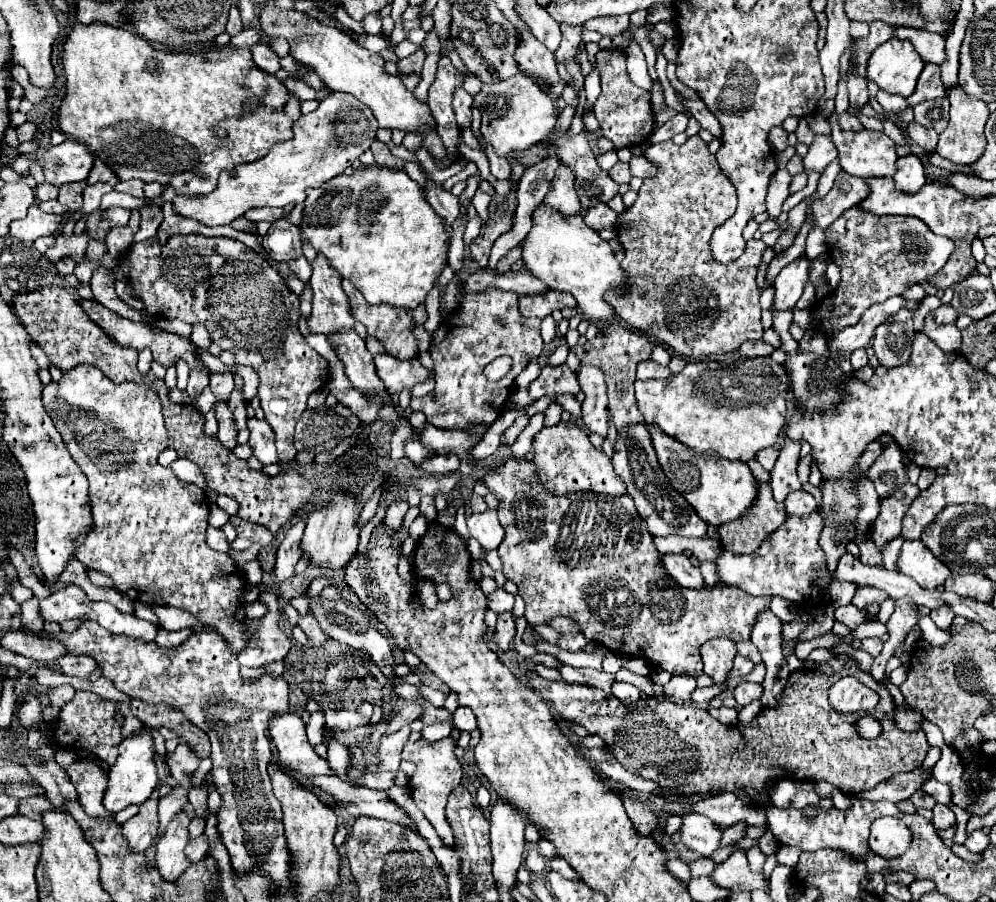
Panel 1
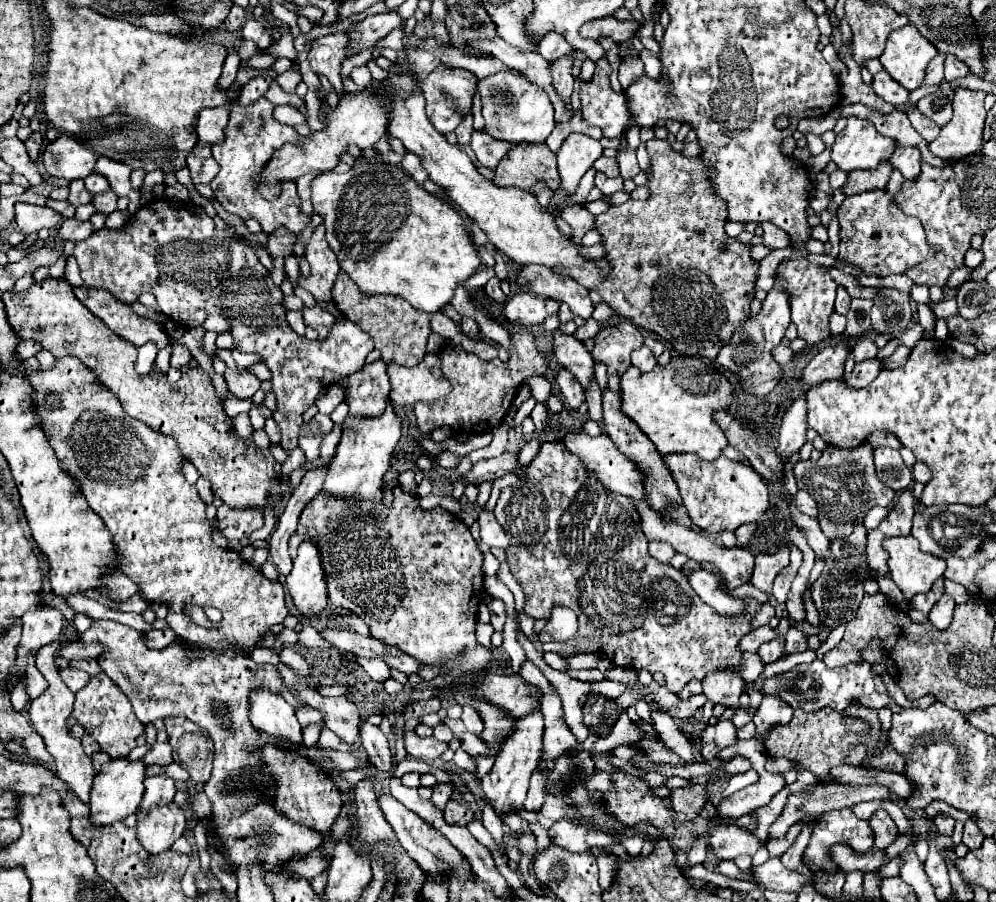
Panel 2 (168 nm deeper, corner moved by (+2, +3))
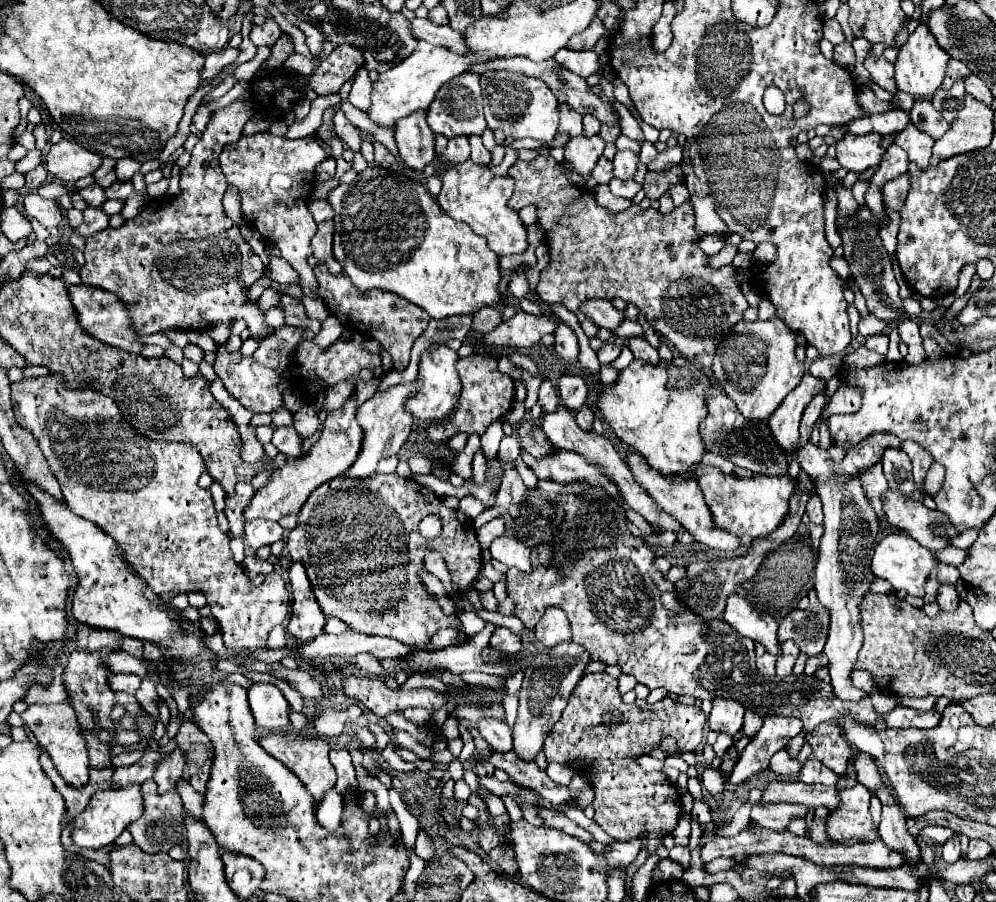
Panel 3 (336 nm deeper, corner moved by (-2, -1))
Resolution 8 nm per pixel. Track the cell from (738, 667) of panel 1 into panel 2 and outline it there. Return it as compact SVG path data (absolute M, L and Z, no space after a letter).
M744 653L742 657L742 675L744 681L754 681L760 673L764 671L764 661L760 659L758 653Z

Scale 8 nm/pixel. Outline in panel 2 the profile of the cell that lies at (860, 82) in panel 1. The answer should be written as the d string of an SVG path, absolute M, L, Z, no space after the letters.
M850 117L848 125L842 133L836 135L836 143L832 145L832 161L838 165L838 169L842 171L854 171L854 169L876 169L880 165L880 161L890 159L894 151L894 141L880 135L876 131L876 127L872 127L872 123Z

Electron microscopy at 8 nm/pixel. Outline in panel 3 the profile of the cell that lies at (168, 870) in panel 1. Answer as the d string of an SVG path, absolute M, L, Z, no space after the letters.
M152 779L142 783L142 791L144 791L144 813L140 819L136 819L134 823L128 825L128 831L134 837L134 843L146 851L146 853L160 853L160 851L170 851L174 845L180 845L184 839L184 807L182 807L182 799L176 791L168 791L164 795L156 793L156 783Z

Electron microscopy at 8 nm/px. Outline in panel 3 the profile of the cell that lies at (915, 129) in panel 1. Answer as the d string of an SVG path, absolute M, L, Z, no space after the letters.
M916 99L910 111L910 117L912 117L912 123L932 139L942 137L950 129L950 125L944 119L940 119L940 113L932 107L928 99Z

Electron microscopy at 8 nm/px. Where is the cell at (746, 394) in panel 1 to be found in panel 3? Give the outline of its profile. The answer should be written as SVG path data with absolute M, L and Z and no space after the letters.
M632 361L620 371L614 387L604 387L598 407L622 443L644 455L648 463L662 473L684 473L702 461L706 445L700 437L700 421L706 417L706 391L712 379L698 367L658 363L650 367L644 361Z

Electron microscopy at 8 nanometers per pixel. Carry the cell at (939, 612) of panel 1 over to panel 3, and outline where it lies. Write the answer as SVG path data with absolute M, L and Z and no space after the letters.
M942 585L938 589L938 597L936 597L936 603L940 605L942 611L954 611L956 605L958 605L958 593L954 589L954 585Z

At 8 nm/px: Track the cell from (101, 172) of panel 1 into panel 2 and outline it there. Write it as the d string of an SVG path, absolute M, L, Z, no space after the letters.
M100 157L98 163L96 163L96 171L108 179L110 189L118 197L128 197L130 199L128 213L134 215L140 209L140 193L130 185L130 173L132 173L132 169L128 165L124 165L124 163L112 161L108 157Z

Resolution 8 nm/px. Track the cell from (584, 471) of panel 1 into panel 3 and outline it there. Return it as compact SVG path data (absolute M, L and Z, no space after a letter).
M628 451L626 455L626 463L632 471L632 477L636 483L640 483L642 489L646 489L648 495L652 495L652 499L658 503L658 507L662 511L668 511L674 519L678 519L682 523L682 527L692 533L692 537L698 543L704 543L712 549L720 549L724 553L734 553L740 547L740 537L728 535L726 531L720 531L714 523L712 523L712 515L708 511L708 505L704 503L704 495L696 483L696 479L686 477L682 473L678 475L664 475L662 471L656 471L654 467L648 465L648 461L642 455L636 455L634 451Z

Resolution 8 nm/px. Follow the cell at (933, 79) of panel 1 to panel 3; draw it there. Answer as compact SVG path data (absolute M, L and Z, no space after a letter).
M950 59L948 61L948 67L946 67L946 77L942 81L942 89L950 89L952 83L956 79L962 79L964 75L970 75L970 69L962 63L962 61L956 61L956 59Z

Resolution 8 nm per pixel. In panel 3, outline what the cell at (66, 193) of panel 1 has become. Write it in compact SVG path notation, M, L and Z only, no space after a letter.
M92 183L92 185L86 187L86 189L80 189L78 193L80 193L80 197L86 201L88 207L100 207L100 205L106 201L104 189L102 189L102 187L96 187L96 183Z

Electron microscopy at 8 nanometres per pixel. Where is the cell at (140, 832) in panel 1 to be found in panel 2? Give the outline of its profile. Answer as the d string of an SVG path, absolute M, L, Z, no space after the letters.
M166 775L146 777L144 785L146 785L146 791L144 791L144 797L142 797L142 803L140 803L140 809L138 809L138 815L140 817L146 817L148 815L148 809L154 803L166 805L166 803L170 803L174 799L174 793L176 793L174 779L170 779Z

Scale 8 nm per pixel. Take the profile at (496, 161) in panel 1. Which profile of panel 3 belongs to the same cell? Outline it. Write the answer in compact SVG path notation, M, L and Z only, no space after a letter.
M472 135L470 137L470 147L472 147L472 161L474 163L478 163L478 165L490 165L492 163L492 155L490 155L490 151L482 145L482 139L480 137L476 137L476 135Z

